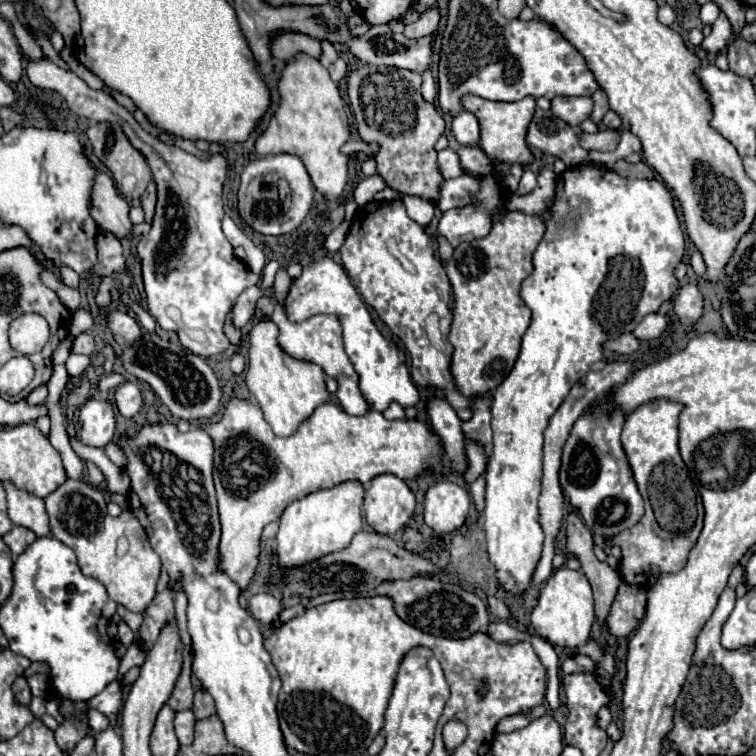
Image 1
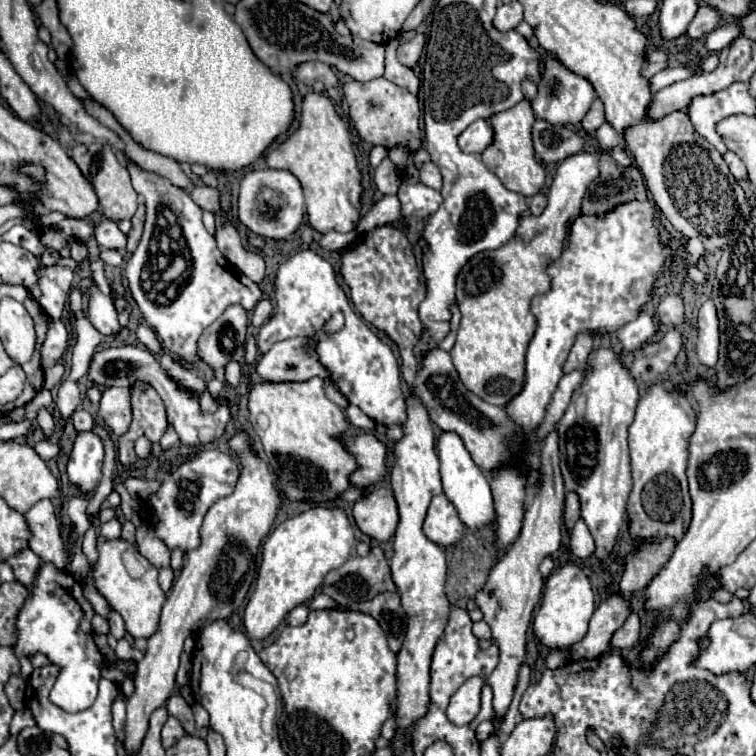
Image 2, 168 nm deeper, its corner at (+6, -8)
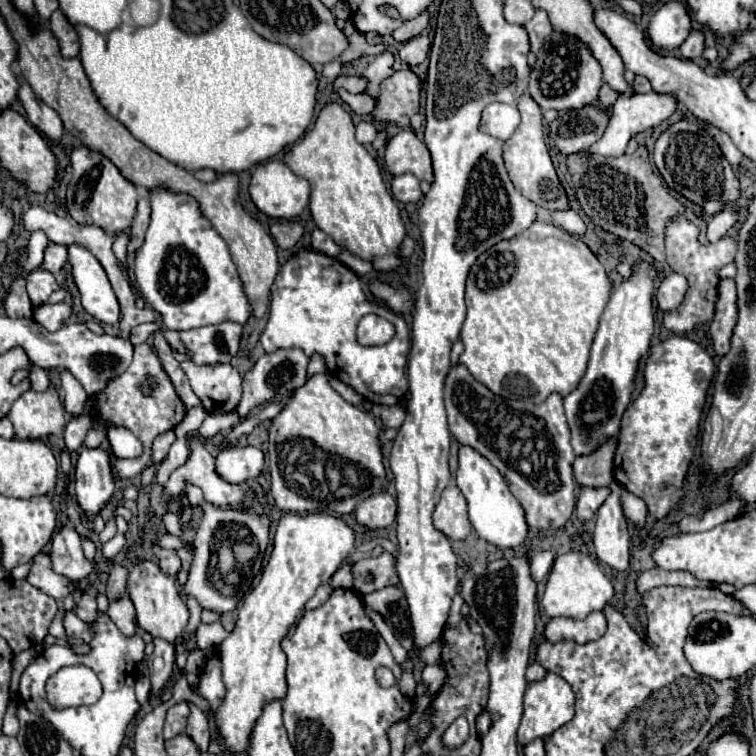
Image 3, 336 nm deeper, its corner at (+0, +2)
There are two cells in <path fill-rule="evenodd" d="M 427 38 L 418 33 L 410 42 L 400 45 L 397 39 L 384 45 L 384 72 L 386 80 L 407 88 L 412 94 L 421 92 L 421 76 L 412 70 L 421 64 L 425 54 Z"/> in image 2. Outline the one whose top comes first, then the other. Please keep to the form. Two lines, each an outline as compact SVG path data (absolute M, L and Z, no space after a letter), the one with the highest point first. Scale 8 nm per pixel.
M418 33L410 42L400 45L396 50L396 58L402 66L415 68L421 64L425 54L427 38L424 34Z
M397 39L389 40L384 45L384 72L383 77L386 80L407 88L412 94L419 95L421 92L421 76L419 77L411 68L406 68L398 62L396 50L400 46Z

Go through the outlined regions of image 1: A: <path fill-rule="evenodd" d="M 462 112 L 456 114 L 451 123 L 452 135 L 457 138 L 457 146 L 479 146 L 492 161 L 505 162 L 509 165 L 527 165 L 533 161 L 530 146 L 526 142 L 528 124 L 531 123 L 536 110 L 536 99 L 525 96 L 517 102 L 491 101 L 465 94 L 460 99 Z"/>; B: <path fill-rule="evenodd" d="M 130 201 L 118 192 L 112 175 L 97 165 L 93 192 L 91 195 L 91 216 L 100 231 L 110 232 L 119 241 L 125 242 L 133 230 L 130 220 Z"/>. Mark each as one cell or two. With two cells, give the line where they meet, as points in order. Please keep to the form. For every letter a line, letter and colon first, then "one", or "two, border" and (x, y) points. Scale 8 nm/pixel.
A: two, border (462, 111), (470, 111), (478, 122), (478, 145)
B: one

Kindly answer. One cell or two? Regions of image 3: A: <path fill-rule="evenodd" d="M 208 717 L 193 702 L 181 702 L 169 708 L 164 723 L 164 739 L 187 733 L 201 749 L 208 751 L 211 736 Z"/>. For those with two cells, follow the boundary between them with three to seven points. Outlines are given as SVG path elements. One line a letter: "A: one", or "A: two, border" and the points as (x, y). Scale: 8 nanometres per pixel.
A: two, border (188, 703), (189, 713), (185, 723), (186, 732)

